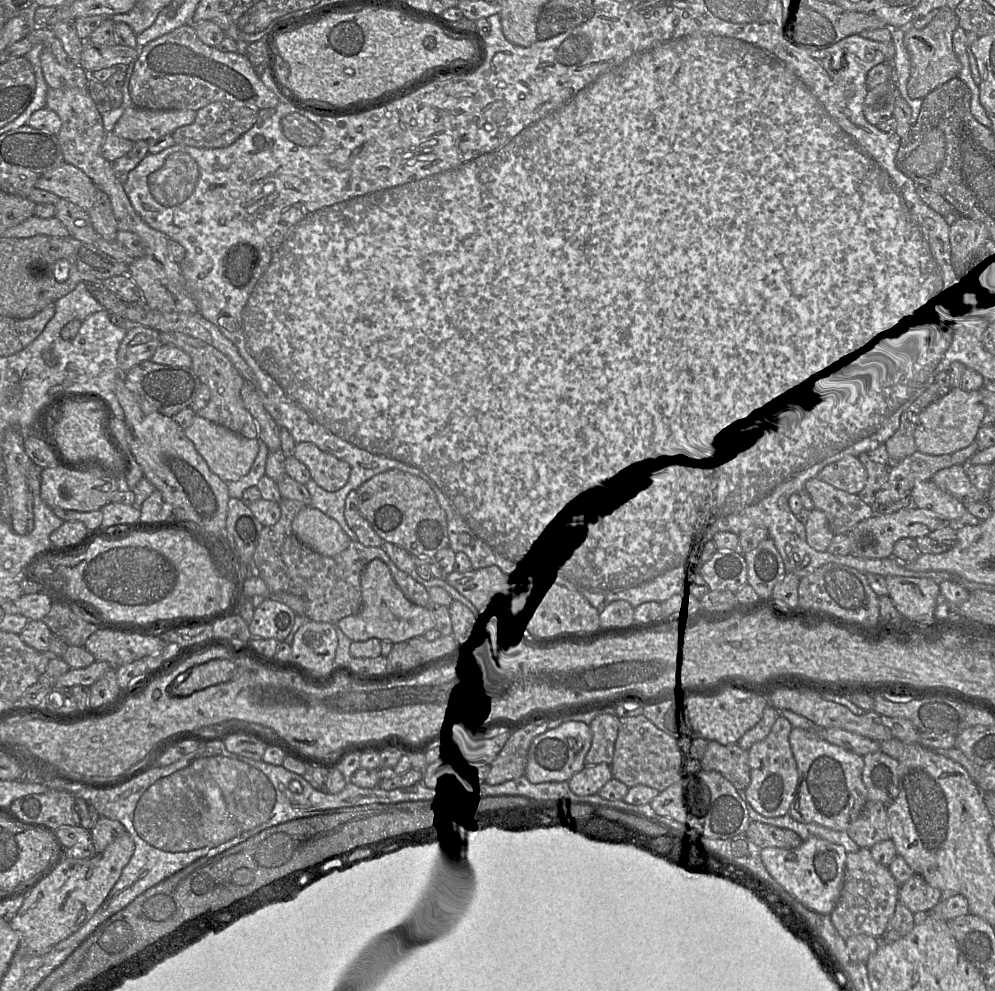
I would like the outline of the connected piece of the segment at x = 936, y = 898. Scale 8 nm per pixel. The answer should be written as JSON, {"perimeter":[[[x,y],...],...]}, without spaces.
{"perimeter":[[[917,875],[899,887],[898,902],[905,905],[917,918],[928,913],[941,899],[942,892]]]}

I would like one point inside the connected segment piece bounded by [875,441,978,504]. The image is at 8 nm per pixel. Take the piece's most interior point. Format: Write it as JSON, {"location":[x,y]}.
{"location":[918,467]}

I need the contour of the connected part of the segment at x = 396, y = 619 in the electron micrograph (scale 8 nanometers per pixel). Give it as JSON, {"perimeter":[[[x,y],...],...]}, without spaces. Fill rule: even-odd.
{"perimeter":[[[381,560],[371,561],[361,577],[362,606],[358,613],[338,622],[341,631],[353,642],[372,638],[393,644],[407,642],[434,629],[434,621],[427,608],[408,601],[395,583],[389,567]]]}

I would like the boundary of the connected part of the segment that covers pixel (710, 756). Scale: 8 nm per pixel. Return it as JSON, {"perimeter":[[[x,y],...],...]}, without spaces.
{"perimeter":[[[711,742],[702,760],[702,771],[719,774],[727,779],[737,791],[745,791],[750,784],[748,751],[737,744],[721,745]]]}

